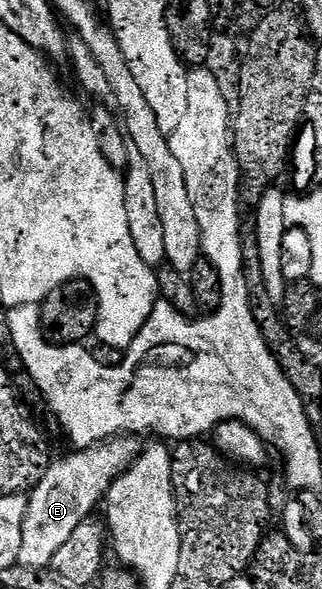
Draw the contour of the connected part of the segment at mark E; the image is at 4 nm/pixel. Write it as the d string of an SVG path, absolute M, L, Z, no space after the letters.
M118 436L98 445L78 449L77 454L50 461L45 475L37 481L28 495L29 508L23 520L23 544L19 548L18 563L28 570L44 571L52 567L55 552L67 544L71 532L83 524L102 505L113 482L133 465L143 449L137 436Z

